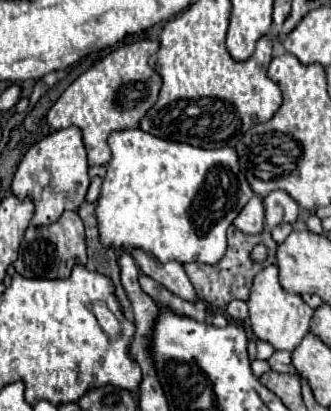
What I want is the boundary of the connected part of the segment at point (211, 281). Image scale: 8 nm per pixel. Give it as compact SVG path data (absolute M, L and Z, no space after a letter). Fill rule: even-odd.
M230 226L228 230L228 250L224 254L224 258L214 264L214 266L206 266L206 264L184 264L184 270L198 294L200 300L204 300L206 304L210 304L212 308L226 308L226 304L234 298L240 298L240 300L248 300L248 294L250 294L250 288L252 288L252 280L254 276L270 266L270 264L276 264L276 250L278 250L278 244L272 240L270 232L262 232L262 234L256 234L256 236L246 236L242 234L236 226ZM254 244L266 244L268 248L268 260L262 262L262 264L254 264L250 260L250 250L254 248Z

